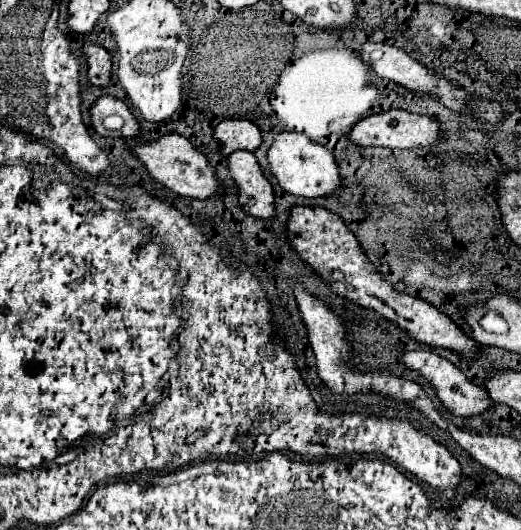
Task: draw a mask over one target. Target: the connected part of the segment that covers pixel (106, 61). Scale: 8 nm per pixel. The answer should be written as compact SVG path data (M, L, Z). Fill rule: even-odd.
M92 42L84 44L84 56L88 62L88 78L94 86L106 88L110 84L110 74L112 74L112 56L108 54L106 48L96 46Z

